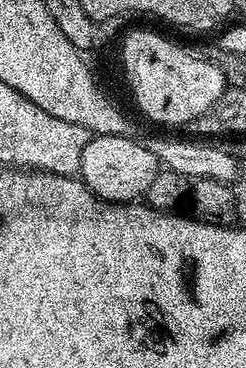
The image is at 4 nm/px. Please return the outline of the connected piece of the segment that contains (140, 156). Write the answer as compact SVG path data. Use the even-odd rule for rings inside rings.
M94 135L83 146L83 158L79 179L81 183L93 191L99 200L107 200L110 204L127 204L137 202L144 197L151 178L159 170L155 154L147 150L140 139L132 140L132 135L126 136L96 136Z

